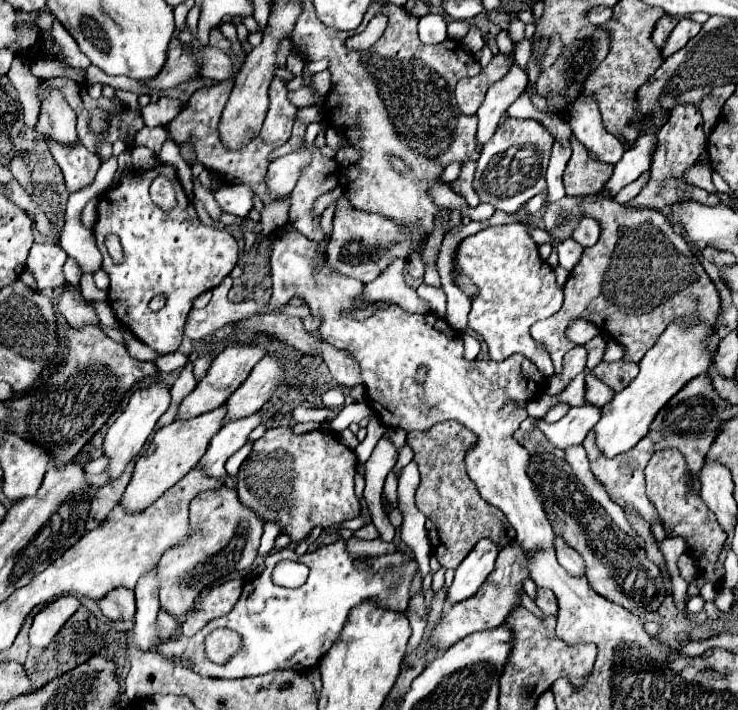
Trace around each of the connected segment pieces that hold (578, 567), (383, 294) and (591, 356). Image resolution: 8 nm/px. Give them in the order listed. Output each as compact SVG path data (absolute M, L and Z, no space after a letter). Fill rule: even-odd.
M556 537L556 555L560 559L560 565L570 573L570 575L580 575L584 577L584 559L580 557L578 551L574 551L562 537Z
M396 259L378 279L364 285L362 297L366 301L378 301L378 299L392 301L392 303L400 305L402 309L406 309L408 313L428 313L430 303L420 299L416 289L406 287L402 269L404 269L404 261Z
M596 335L592 341L586 343L586 349L588 349L588 363L586 365L588 365L588 369L592 369L602 361L604 351L606 351L606 341L600 335Z

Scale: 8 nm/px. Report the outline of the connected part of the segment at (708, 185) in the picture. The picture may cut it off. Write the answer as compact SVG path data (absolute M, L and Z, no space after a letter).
M702 162L696 163L694 167L691 167L685 173L687 183L696 185L697 187L708 191L708 193L716 194L717 191L712 182L711 175L711 166Z

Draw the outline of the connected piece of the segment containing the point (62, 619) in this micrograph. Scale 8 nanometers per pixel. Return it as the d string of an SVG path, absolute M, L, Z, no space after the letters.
M60 597L52 603L48 603L42 611L36 613L34 623L30 627L30 643L38 649L44 649L50 645L58 629L76 613L80 607L80 601L76 597Z

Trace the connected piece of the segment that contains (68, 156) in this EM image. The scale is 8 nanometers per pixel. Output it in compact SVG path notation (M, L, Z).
M44 139L50 153L54 155L58 167L64 173L66 189L70 193L90 185L94 181L94 175L100 167L100 157L92 151L88 151L80 141L72 143L72 147L64 143L52 143L52 139Z

